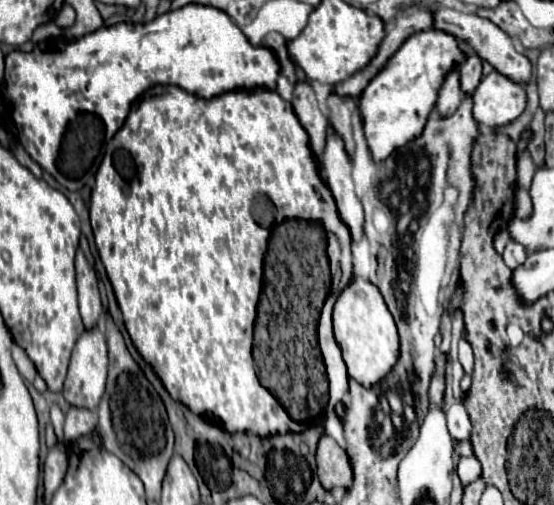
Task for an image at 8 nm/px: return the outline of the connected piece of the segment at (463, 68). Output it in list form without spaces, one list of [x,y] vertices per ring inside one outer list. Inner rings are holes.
[[[476,54],[466,56],[466,62],[462,62],[458,66],[458,74],[460,74],[460,88],[466,96],[470,96],[474,92],[474,88],[480,84],[482,80],[482,62]]]

